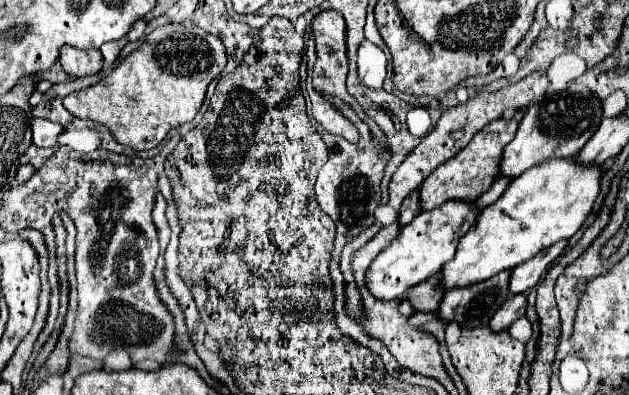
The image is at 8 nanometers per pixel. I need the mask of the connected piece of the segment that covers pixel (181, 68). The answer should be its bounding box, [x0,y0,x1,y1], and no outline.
[64,25,226,151]

